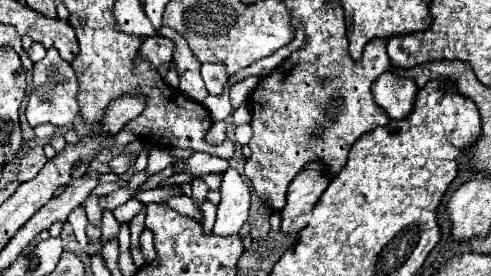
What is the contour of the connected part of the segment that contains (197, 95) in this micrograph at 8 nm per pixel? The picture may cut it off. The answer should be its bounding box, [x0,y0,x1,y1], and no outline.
[158,26,208,102]

